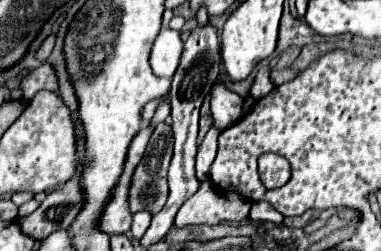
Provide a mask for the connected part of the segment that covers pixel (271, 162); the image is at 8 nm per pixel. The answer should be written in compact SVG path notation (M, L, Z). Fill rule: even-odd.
M265 153L258 158L258 170L261 181L265 186L272 186L272 189L283 186L291 177L287 159L274 153Z

